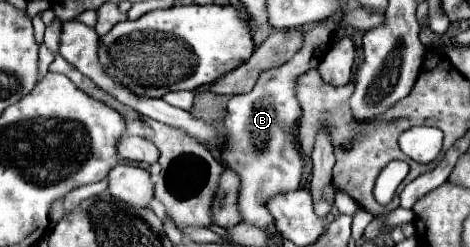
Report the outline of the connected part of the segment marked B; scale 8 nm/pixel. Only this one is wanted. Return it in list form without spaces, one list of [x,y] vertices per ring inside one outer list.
[[[317,23],[315,27],[303,33],[303,47],[283,65],[263,71],[255,87],[245,93],[231,97],[227,103],[225,117],[225,135],[227,141],[221,149],[221,157],[229,169],[237,171],[241,177],[239,189],[239,211],[243,221],[255,223],[257,227],[269,227],[273,223],[267,201],[269,197],[297,189],[303,173],[303,159],[295,145],[297,139],[297,121],[301,117],[301,107],[295,97],[295,85],[299,75],[315,67],[323,57],[325,47],[329,45],[329,25]]]

